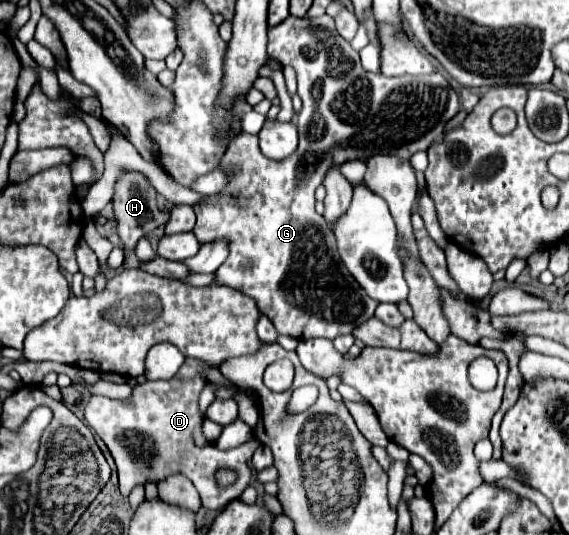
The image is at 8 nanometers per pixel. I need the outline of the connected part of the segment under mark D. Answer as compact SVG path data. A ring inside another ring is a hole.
M186 360L174 378L144 382L134 388L134 396L128 400L92 396L86 402L86 422L108 446L118 468L120 492L124 496L128 496L136 484L144 484L146 480L158 482L170 476L172 472L182 472L192 480L194 488L202 498L204 508L222 510L228 502L236 500L248 486L252 478L248 462L260 442L252 438L234 450L220 452L214 444L204 438L202 422L206 418L198 410L198 396L208 382L206 376L202 376L200 372L204 368L208 368L208 364ZM220 468L236 472L234 484L220 486L216 482L216 470Z

